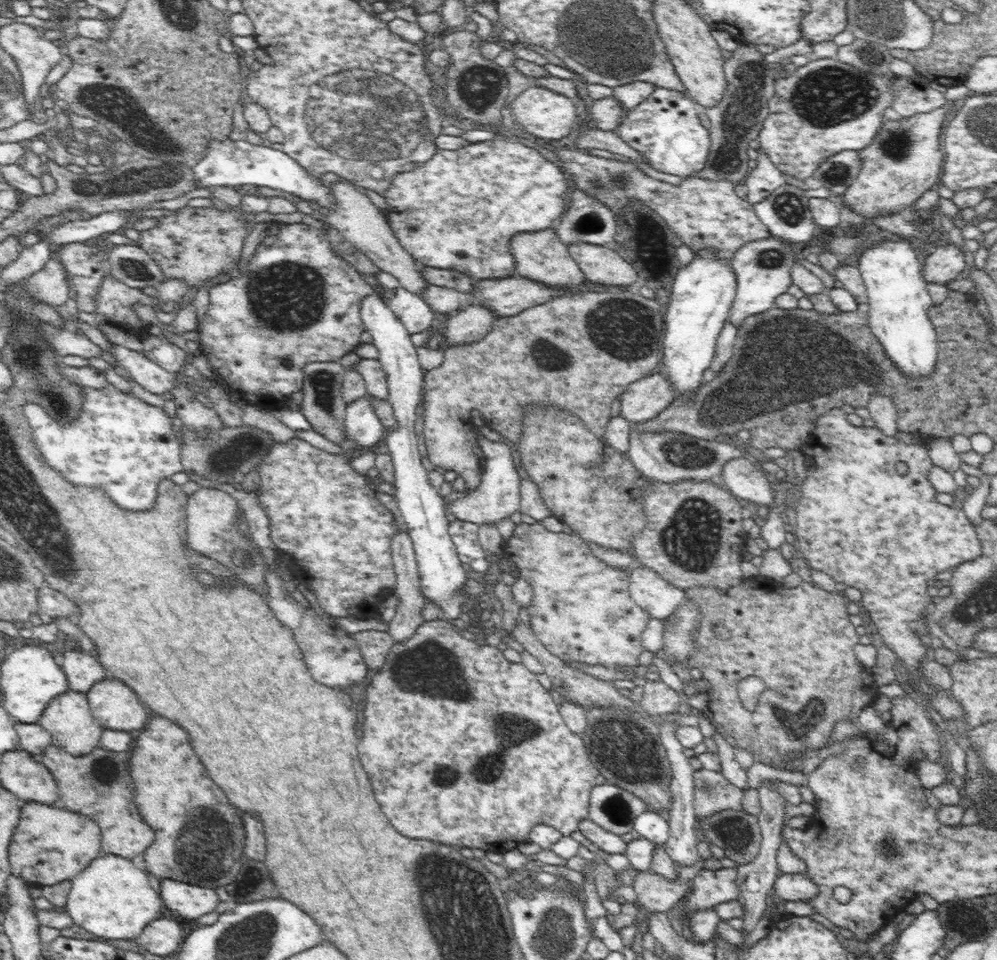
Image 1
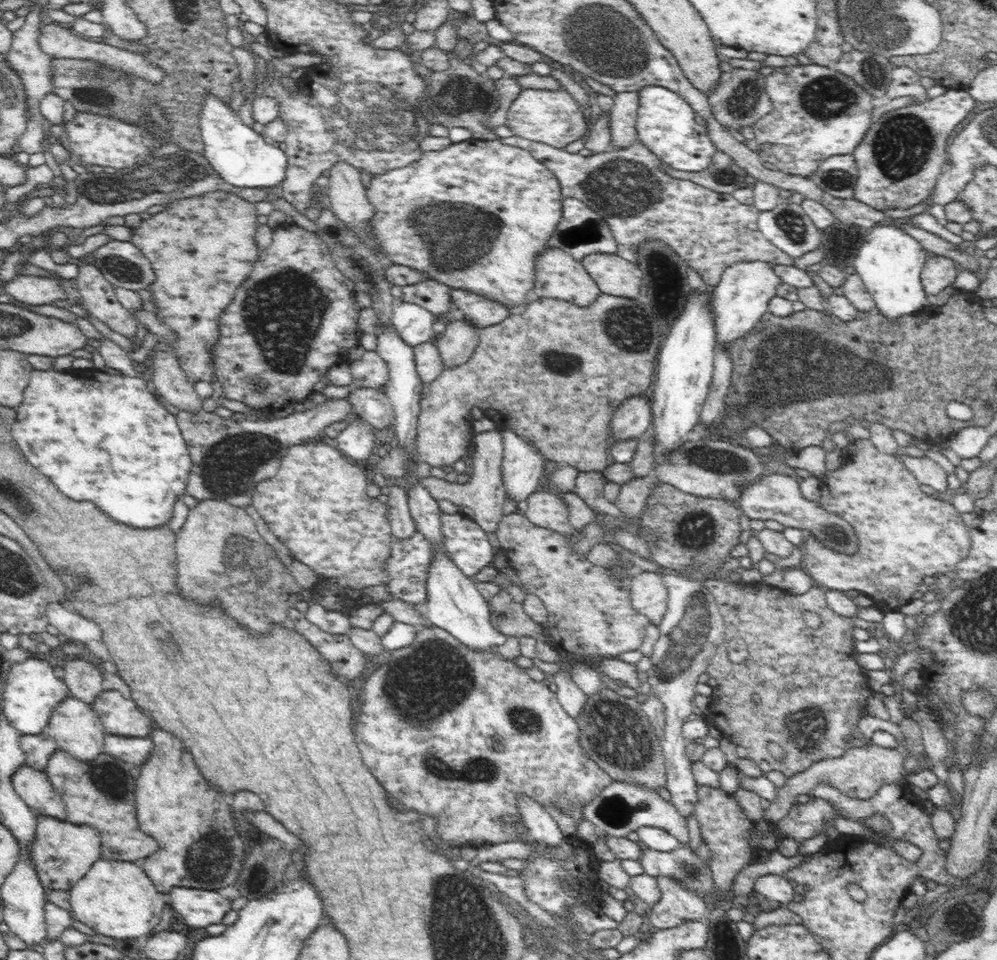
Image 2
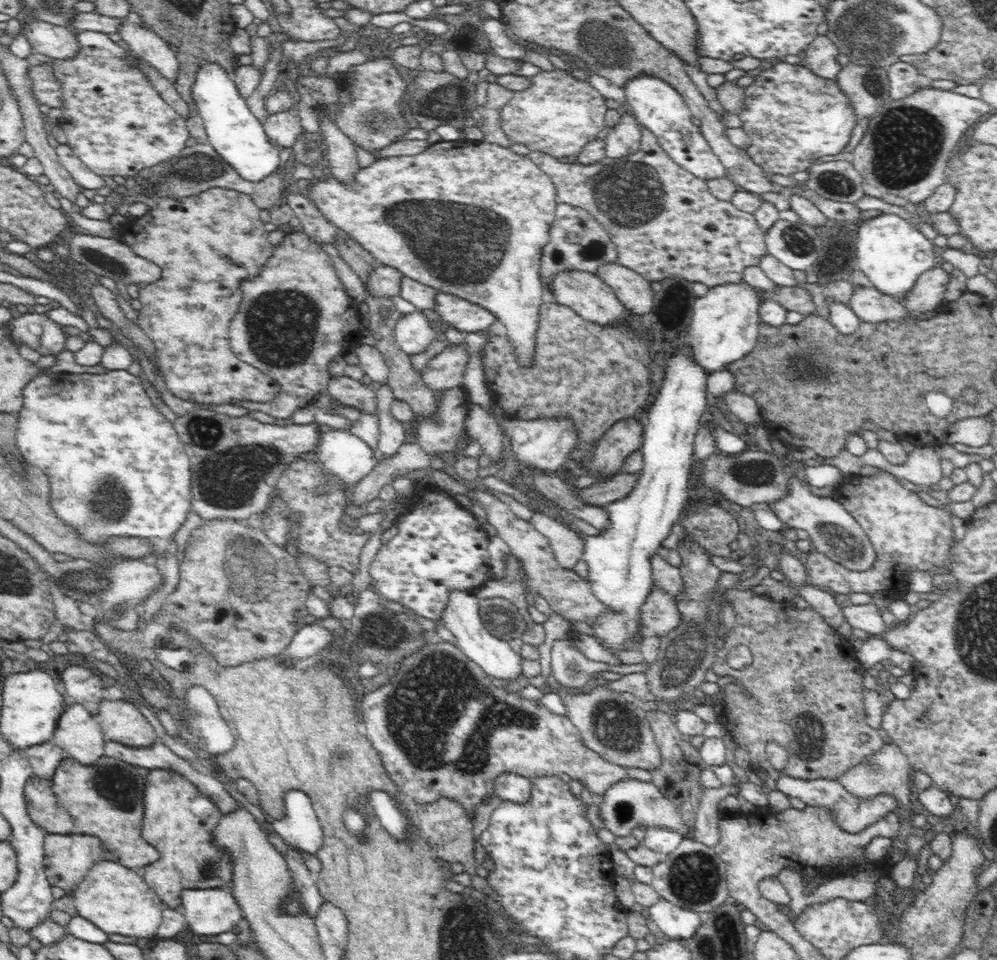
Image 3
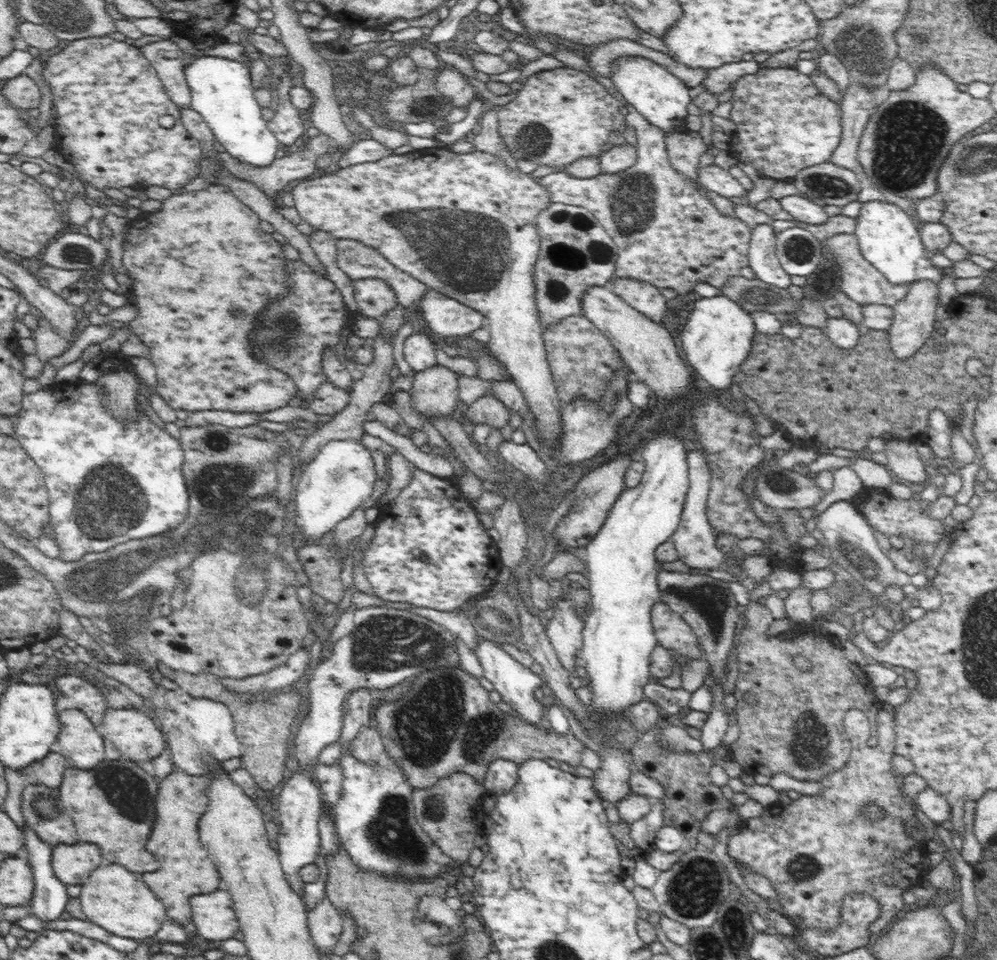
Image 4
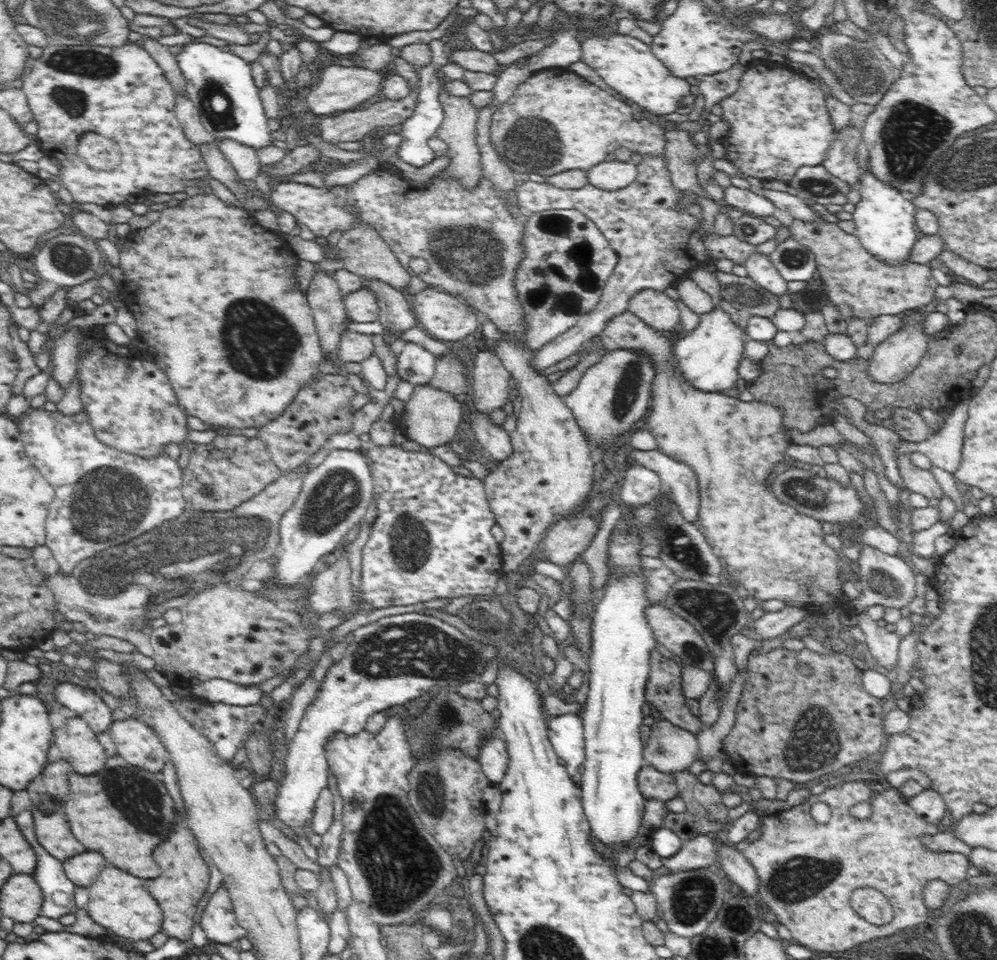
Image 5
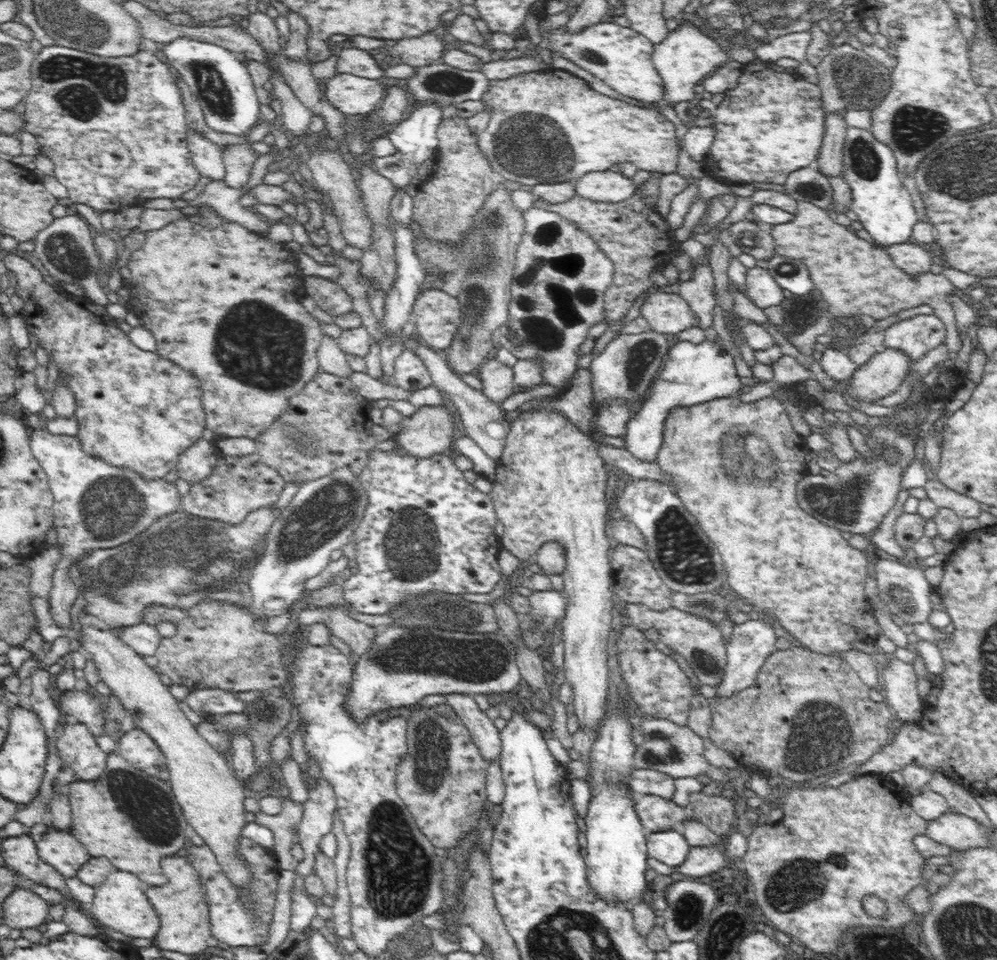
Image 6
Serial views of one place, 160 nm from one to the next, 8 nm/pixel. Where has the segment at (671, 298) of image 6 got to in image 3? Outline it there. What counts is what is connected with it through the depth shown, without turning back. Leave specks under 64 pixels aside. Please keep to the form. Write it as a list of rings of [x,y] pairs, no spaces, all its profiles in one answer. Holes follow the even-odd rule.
[[[617,262],[602,264],[597,276],[614,291],[620,303],[637,315],[649,315],[654,303],[655,292],[650,282],[636,271]]]

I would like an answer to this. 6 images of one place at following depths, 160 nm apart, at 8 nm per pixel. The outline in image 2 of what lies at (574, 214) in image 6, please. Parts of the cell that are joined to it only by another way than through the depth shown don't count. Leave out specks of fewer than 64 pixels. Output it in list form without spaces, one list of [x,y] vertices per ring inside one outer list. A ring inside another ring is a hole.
[[[513,135],[500,138],[503,143],[517,146],[532,153],[540,163],[545,164],[549,171],[560,183],[564,197],[578,199],[602,216],[611,229],[612,235],[618,244],[617,256],[638,264],[636,255],[642,242],[662,242],[671,252],[676,252],[689,268],[694,269],[703,279],[709,289],[720,283],[723,271],[738,262],[750,260],[768,262],[774,265],[793,266],[794,260],[771,244],[762,232],[759,232],[758,217],[760,212],[753,204],[742,204],[732,194],[714,192],[691,180],[674,178],[668,172],[661,170],[661,160],[641,142],[631,147],[612,150],[609,153],[594,153],[591,156],[582,156],[579,153],[568,153],[563,148],[556,148],[549,144],[531,141]]]

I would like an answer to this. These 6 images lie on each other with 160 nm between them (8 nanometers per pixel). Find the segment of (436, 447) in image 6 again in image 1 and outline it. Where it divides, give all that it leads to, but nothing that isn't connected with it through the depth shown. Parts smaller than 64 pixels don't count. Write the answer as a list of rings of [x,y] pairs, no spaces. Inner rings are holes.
[[[470,305],[466,310],[458,310],[455,316],[446,318],[444,338],[448,347],[479,341],[490,332],[496,319],[494,311],[484,305]]]

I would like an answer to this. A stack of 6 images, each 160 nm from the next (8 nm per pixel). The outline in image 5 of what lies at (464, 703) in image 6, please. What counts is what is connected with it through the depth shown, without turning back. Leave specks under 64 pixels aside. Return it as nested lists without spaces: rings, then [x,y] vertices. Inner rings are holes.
[[[502,738],[487,739],[480,750],[479,764],[492,785],[500,785],[508,769],[509,756]]]

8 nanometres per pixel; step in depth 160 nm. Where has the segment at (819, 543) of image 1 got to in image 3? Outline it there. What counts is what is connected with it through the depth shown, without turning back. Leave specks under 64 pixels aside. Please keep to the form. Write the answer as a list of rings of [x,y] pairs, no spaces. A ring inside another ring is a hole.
[[[880,471],[870,476],[844,478],[832,498],[840,499],[840,505],[848,511],[864,529],[875,550],[876,560],[865,571],[851,571],[834,562],[820,551],[808,552],[805,567],[809,584],[814,587],[834,590],[838,594],[851,592],[883,592],[892,598],[906,590],[904,578],[912,570],[947,570],[952,558],[954,530],[952,516],[946,510],[928,506],[918,495],[906,489],[892,473]]]

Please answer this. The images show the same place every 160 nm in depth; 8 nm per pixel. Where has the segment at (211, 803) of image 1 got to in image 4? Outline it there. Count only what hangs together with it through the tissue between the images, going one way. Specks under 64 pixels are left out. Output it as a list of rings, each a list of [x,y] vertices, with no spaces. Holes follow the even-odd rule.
[[[175,770],[166,778],[158,779],[158,798],[156,798],[156,828],[146,842],[158,862],[158,872],[141,873],[149,889],[163,902],[166,916],[175,923],[186,925],[191,920],[192,911],[189,898],[199,892],[210,894],[218,888],[219,874],[208,856],[207,850],[199,841],[198,820],[206,812],[206,788],[210,780],[200,775],[188,775]]]

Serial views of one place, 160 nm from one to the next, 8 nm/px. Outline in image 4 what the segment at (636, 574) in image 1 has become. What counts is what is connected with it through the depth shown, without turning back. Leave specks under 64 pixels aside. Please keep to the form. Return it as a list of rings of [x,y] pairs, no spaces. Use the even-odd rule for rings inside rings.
[[[660,600],[651,608],[651,623],[657,644],[668,650],[680,651],[691,659],[701,659],[704,653],[696,633],[678,613]]]

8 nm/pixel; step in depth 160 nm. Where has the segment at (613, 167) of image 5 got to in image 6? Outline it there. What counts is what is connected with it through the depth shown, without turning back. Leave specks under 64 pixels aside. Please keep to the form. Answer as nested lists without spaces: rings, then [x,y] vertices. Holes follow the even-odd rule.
[[[617,168],[582,175],[574,181],[574,187],[576,195],[606,203],[629,199],[636,192],[632,179],[620,173]]]

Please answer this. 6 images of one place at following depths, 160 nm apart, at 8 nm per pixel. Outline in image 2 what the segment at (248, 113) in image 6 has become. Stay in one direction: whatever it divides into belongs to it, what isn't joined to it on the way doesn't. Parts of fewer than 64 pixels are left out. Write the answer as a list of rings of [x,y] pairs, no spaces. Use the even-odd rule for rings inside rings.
[[[214,93],[203,97],[202,112],[199,113],[200,138],[203,139],[203,155],[210,166],[232,187],[252,188],[278,186],[286,178],[288,159],[277,144],[268,144],[264,136],[245,125],[238,112],[229,107]]]

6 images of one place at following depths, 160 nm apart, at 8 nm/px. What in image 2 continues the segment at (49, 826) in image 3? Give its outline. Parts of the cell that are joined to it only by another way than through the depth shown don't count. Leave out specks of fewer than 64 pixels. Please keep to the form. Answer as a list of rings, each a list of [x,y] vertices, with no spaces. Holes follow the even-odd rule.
[[[27,765],[22,766],[18,768],[18,772],[14,772],[11,783],[18,796],[34,810],[35,814],[67,820],[64,801],[45,772]]]

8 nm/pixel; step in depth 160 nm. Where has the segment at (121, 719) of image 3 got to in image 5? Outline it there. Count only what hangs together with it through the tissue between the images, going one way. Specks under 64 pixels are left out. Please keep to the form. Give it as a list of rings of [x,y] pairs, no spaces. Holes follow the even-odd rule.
[[[116,720],[109,729],[116,754],[125,762],[150,773],[162,772],[170,761],[158,734],[142,720]]]

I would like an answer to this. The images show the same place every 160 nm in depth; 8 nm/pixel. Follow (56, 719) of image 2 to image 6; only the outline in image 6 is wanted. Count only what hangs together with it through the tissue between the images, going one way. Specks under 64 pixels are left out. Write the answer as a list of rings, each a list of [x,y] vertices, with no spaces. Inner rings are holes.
[[[67,722],[55,748],[63,767],[70,768],[82,781],[98,780],[106,772],[109,753],[99,747],[97,738],[84,723]]]

